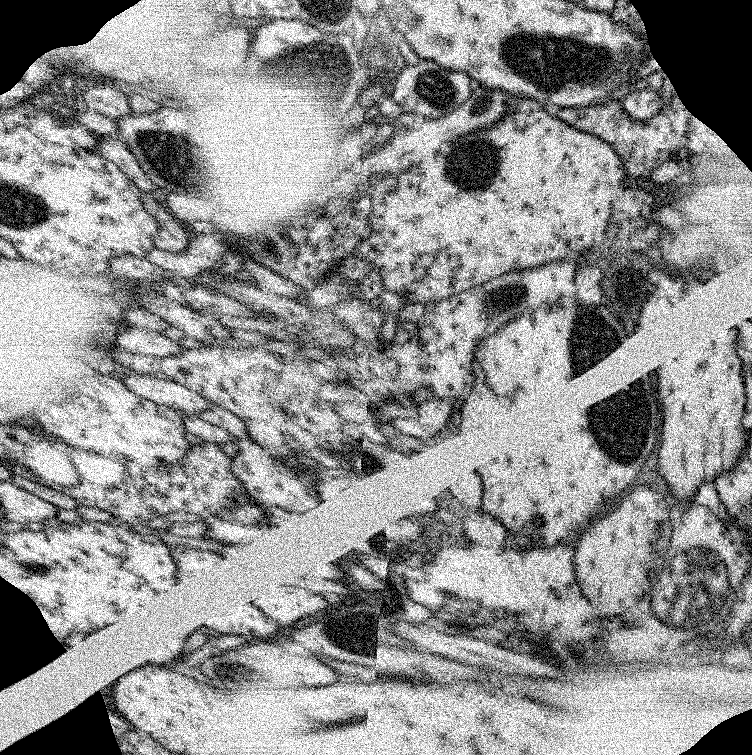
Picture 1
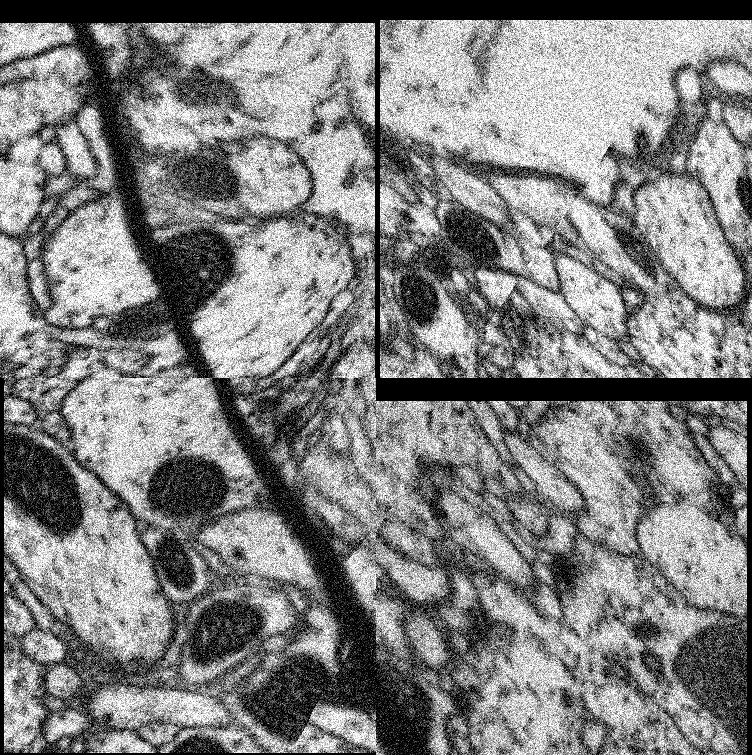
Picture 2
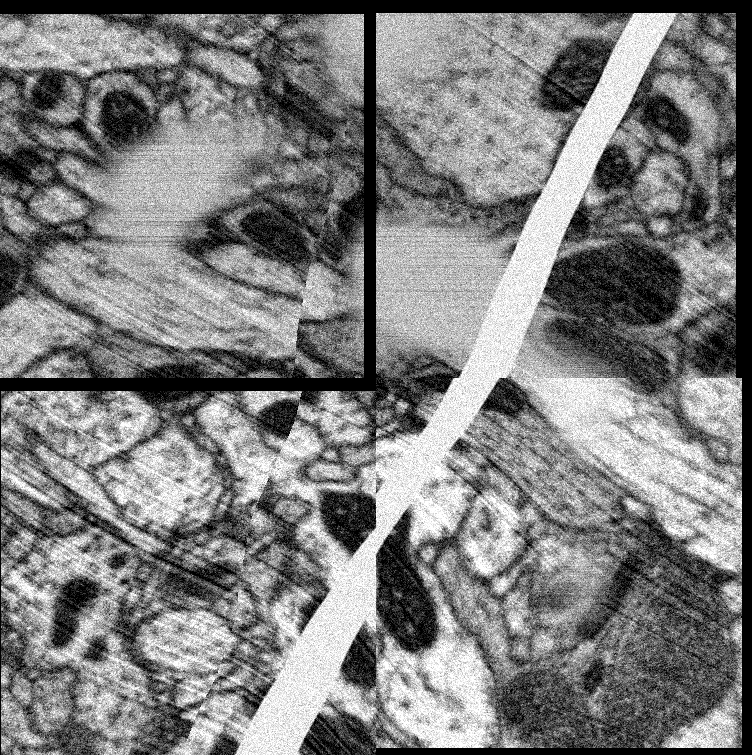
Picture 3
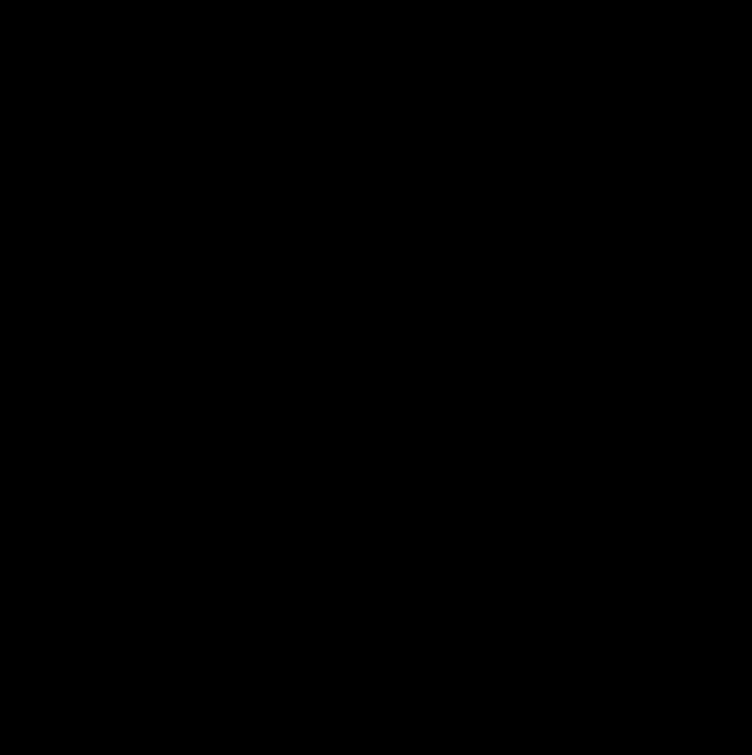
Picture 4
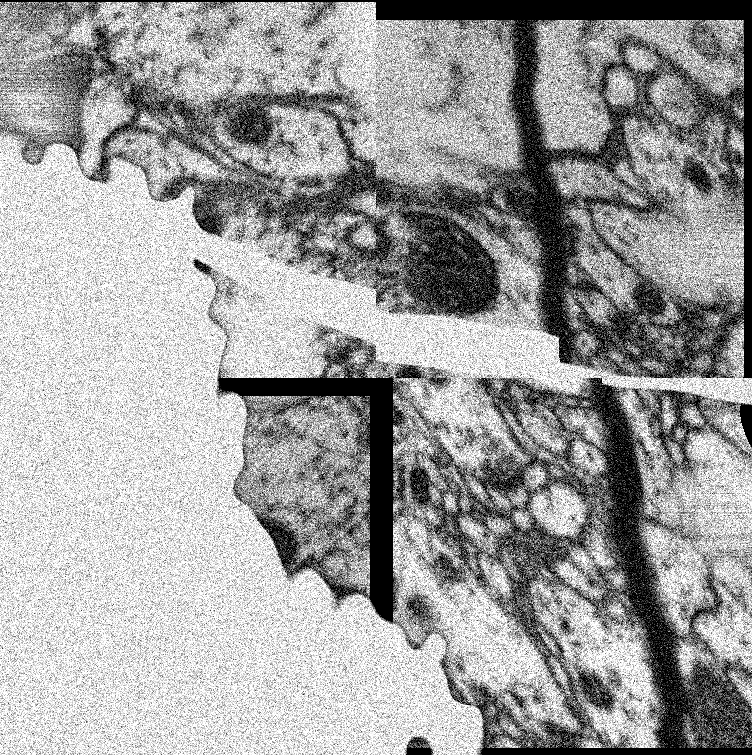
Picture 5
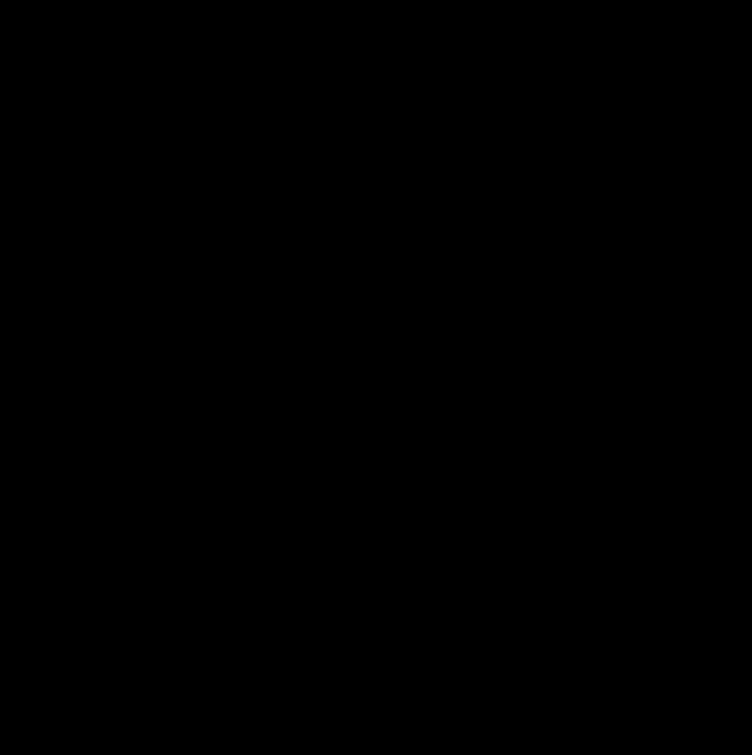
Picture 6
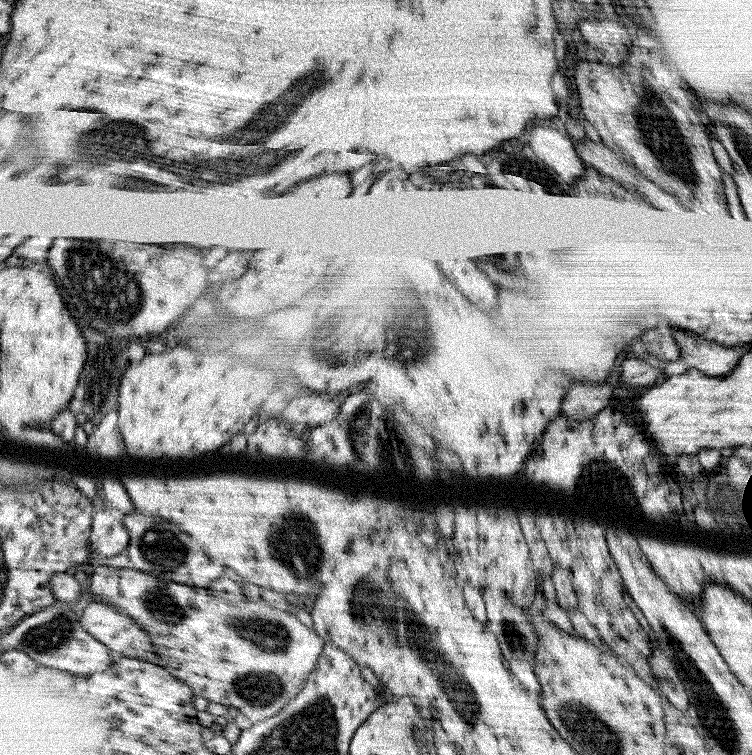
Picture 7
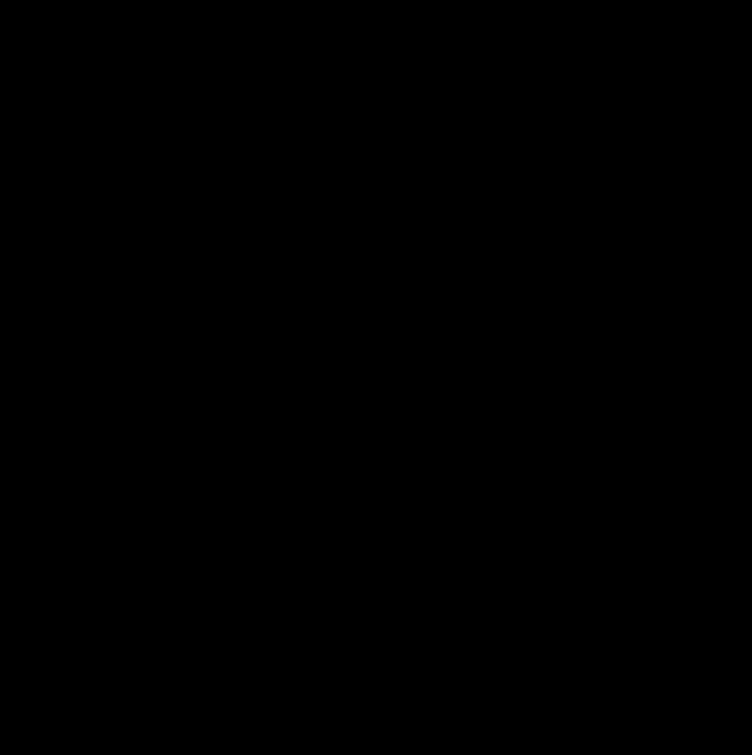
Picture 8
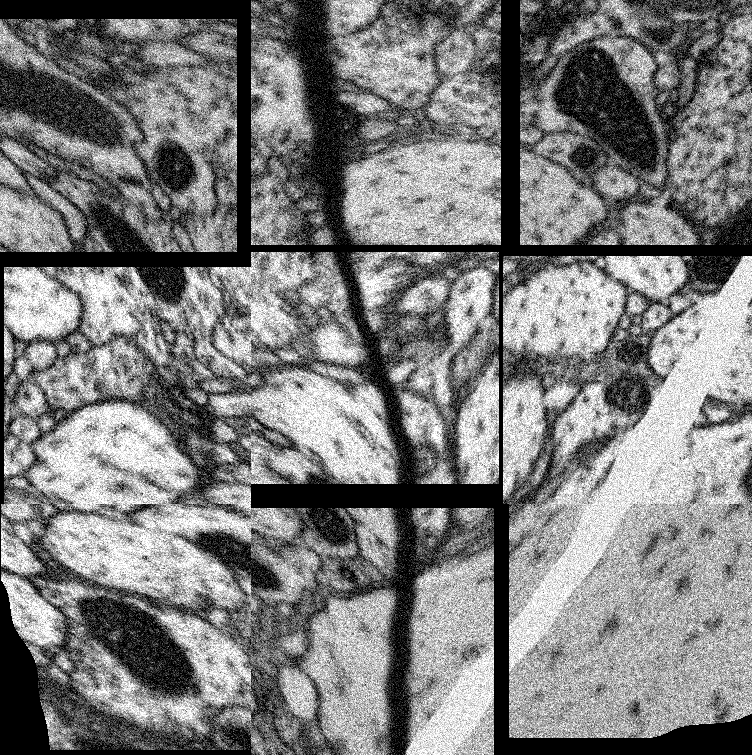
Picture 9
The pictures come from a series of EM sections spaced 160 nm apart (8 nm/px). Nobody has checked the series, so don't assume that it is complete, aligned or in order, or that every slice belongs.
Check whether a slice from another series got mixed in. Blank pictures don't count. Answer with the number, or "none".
3

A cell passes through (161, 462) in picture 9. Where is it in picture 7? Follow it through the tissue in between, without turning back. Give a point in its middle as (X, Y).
(740, 407)

